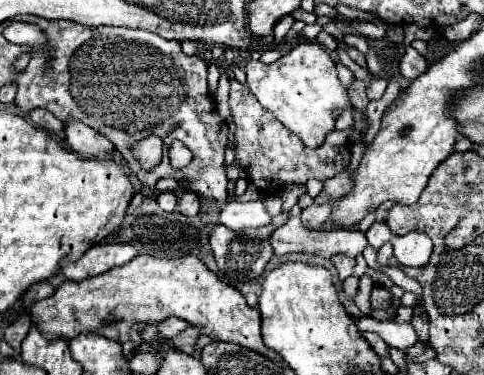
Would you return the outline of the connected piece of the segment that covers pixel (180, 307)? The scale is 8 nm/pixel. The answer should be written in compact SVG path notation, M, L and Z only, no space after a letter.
M139 255L133 261L113 267L99 277L81 283L65 281L49 299L33 303L29 317L39 325L45 337L71 339L81 333L97 333L107 339L141 345L141 329L135 323L157 323L175 315L199 327L203 335L219 341L249 347L265 357L279 357L261 341L261 313L245 303L245 297L225 285L197 257L161 259Z

